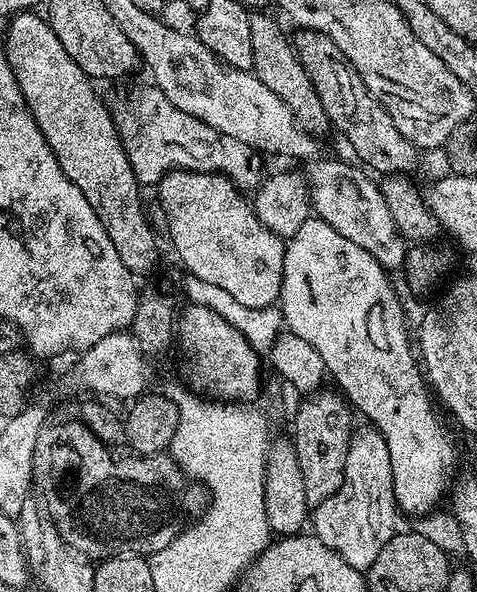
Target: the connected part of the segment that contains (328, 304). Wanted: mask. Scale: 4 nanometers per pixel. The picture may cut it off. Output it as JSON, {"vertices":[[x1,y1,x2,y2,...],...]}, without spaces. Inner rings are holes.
{"vertices":[[312,217,305,221,305,225,301,225,301,229,297,229,295,235,290,236,287,243,279,303,281,304,286,330,293,332,297,337,301,337,301,341,309,341,309,345,313,345,313,349,317,349,317,353,321,353,321,359,327,365,328,374,333,379,335,377,337,383,335,385,345,396,347,402,358,412,360,410,372,422,370,424,374,427,374,430,379,431,385,437,389,449,389,461,393,469,395,500,400,512,404,516,430,516,433,512,431,510,442,501,443,494,445,494,445,499,449,491,449,484,452,482,451,474,455,471,455,439,453,436,447,435,447,427,443,424,442,417,435,412,437,403,433,398,433,391,425,378,424,372,421,370,421,363,417,358,416,348,413,346,412,332,411,335,407,332,407,315,403,312,403,303,399,300,399,295,395,292,391,279,392,276,389,272,372,255,365,253,365,249,361,249,361,245,353,245,353,241,349,241,349,237,341,237,341,233,337,233,337,229,333,229,333,225,329,225,324,219]]}

